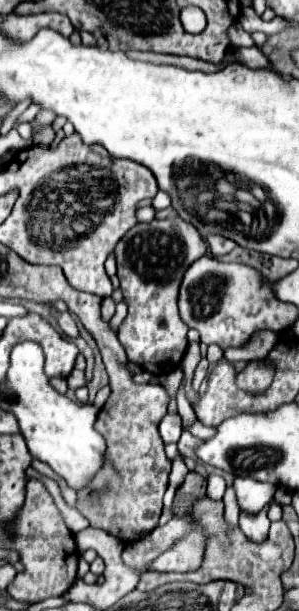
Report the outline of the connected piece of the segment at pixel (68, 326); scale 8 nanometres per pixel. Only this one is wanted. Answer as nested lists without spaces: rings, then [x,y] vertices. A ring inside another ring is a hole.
[[[51,310],[51,312],[53,312],[53,316],[57,316],[59,328],[61,328],[69,338],[77,338],[77,336],[79,336],[77,322],[75,322],[75,318],[73,318],[69,312],[57,312],[57,310]]]

